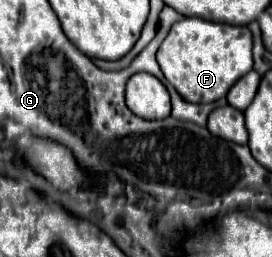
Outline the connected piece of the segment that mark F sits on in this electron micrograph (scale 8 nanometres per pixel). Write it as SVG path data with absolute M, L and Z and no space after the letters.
M202 18L176 22L158 50L158 64L178 94L194 104L214 102L252 70L252 32L246 26L218 24Z

